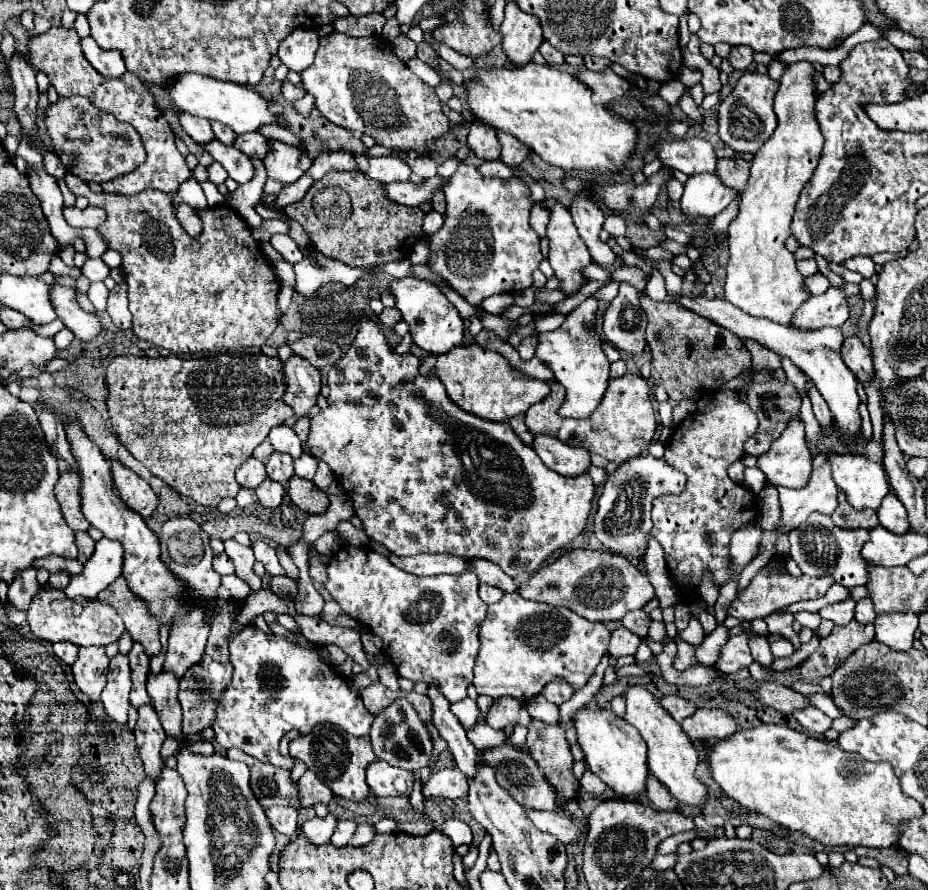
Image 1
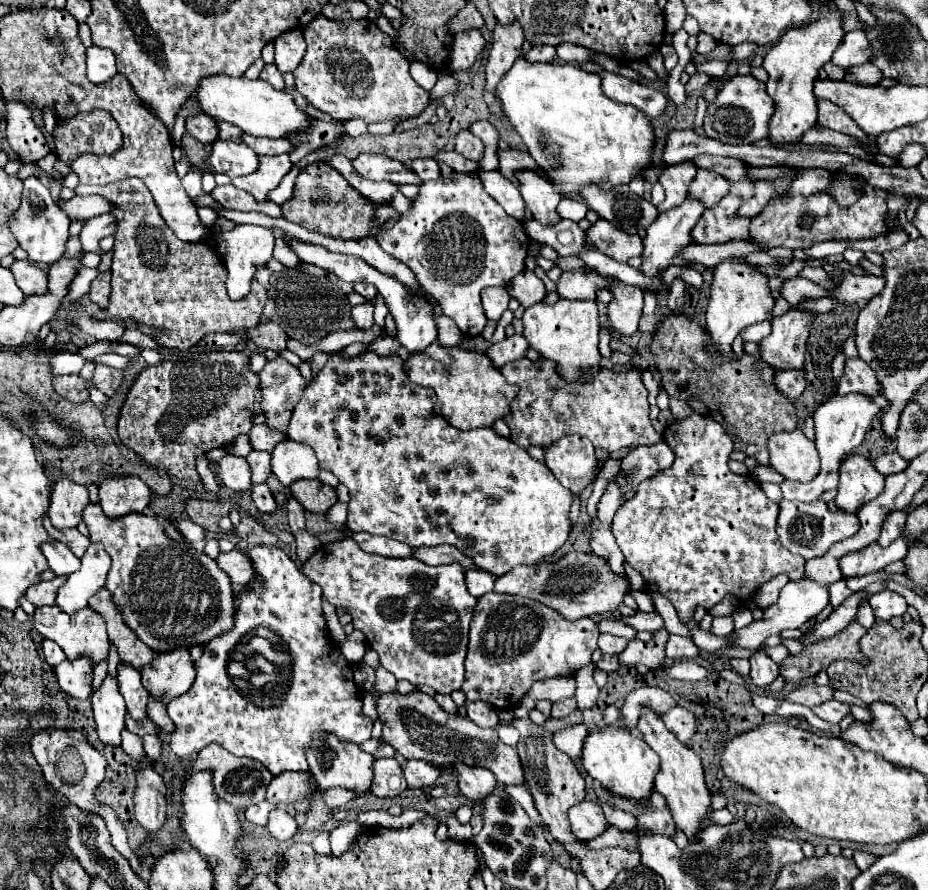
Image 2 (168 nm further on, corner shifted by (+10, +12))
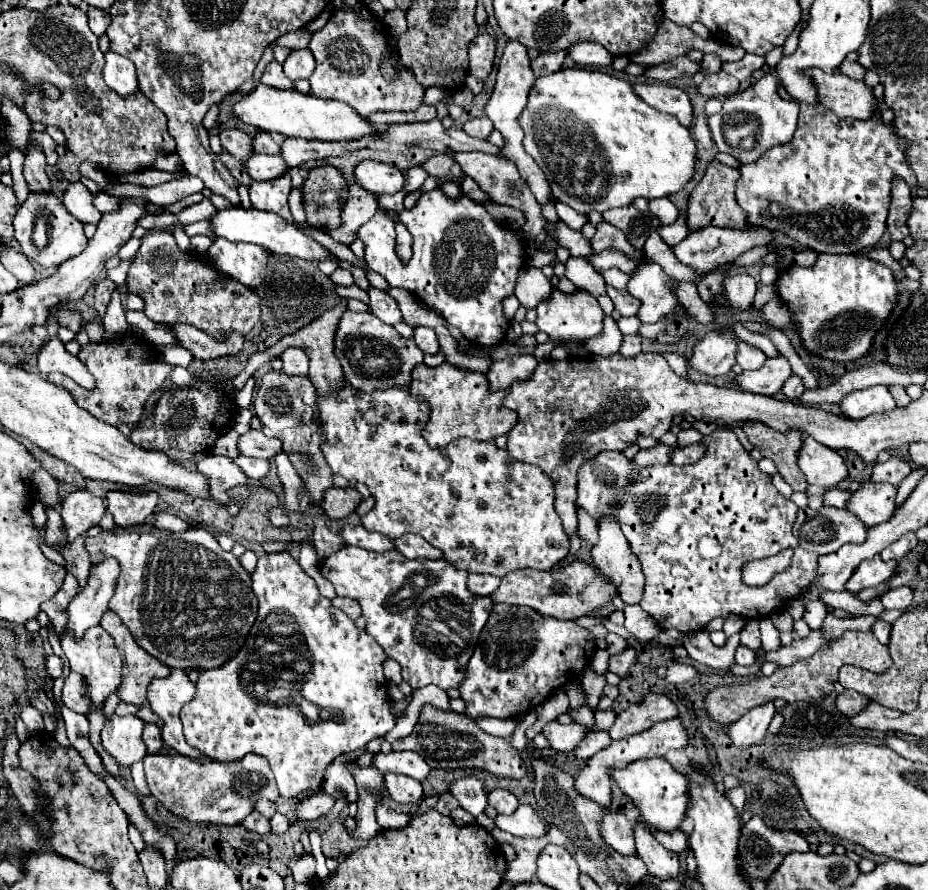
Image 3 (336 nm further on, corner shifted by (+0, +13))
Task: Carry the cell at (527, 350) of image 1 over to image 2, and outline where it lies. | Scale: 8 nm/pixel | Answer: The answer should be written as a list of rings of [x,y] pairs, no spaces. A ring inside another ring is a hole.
[[[511,335],[511,337],[505,337],[499,343],[493,343],[485,351],[485,355],[491,359],[491,363],[495,365],[495,369],[501,369],[509,361],[523,359],[525,353],[527,353],[527,349],[529,349],[529,343],[525,341],[523,335]]]

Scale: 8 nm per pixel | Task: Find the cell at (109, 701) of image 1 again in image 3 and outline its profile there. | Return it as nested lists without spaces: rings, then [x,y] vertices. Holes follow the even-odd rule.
[[[111,714],[105,718],[101,744],[117,760],[119,766],[131,766],[133,762],[145,758],[147,748],[141,740],[143,726],[145,722],[137,716]]]

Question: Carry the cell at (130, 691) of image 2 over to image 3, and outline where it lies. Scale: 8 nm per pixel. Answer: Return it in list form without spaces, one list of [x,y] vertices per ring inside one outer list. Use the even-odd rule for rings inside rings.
[[[145,728],[145,732],[143,732],[143,742],[147,744],[147,752],[149,752],[149,754],[155,754],[155,752],[159,752],[159,750],[161,750],[161,746],[163,746],[161,734],[153,732],[151,728]]]

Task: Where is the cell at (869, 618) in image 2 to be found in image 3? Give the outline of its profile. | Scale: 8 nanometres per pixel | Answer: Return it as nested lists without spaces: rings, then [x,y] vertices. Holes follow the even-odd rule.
[[[875,620],[873,626],[871,626],[871,632],[875,634],[875,638],[881,644],[887,644],[889,642],[889,632],[891,632],[891,624],[885,622],[885,620]]]

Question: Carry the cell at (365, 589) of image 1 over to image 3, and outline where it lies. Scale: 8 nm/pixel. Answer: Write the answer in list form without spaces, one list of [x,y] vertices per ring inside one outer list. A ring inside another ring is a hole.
[[[343,546],[339,552],[321,560],[319,574],[335,586],[337,596],[349,596],[361,604],[363,618],[367,620],[367,634],[377,640],[391,660],[401,664],[403,680],[409,686],[421,688],[427,684],[437,684],[443,690],[459,688],[467,662],[473,656],[477,636],[493,608],[491,598],[481,598],[469,592],[467,572],[447,564],[447,560],[407,560],[401,556],[401,552],[379,554],[357,546]]]

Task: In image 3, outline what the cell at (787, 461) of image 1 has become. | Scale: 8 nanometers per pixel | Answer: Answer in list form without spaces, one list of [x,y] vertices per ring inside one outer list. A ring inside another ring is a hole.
[[[805,438],[797,456],[797,464],[809,484],[833,488],[847,476],[847,466],[839,452],[819,444],[817,440]]]

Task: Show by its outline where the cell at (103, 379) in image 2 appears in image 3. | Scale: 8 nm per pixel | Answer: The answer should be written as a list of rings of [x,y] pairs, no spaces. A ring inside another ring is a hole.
[[[121,336],[117,344],[87,344],[79,352],[81,362],[89,368],[89,372],[95,376],[97,386],[93,390],[81,388],[77,382],[73,382],[69,376],[63,374],[49,374],[47,380],[55,386],[61,386],[69,390],[69,394],[75,398],[75,402],[85,408],[91,416],[107,422],[107,424],[119,424],[125,422],[129,426],[135,426],[139,420],[145,400],[151,396],[155,388],[163,384],[165,378],[169,378],[169,372],[173,366],[163,364],[157,360],[157,354],[153,354],[151,346],[145,342],[145,338],[137,336]]]

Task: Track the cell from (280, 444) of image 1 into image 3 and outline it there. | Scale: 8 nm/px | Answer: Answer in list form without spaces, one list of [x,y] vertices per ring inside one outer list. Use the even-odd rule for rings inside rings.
[[[249,430],[247,434],[243,434],[239,438],[239,450],[245,456],[267,458],[267,460],[271,460],[275,456],[275,452],[283,452],[277,438],[269,438],[259,430]]]

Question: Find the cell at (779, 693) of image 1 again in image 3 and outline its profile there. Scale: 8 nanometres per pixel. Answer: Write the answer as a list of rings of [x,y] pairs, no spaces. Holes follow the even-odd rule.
[[[845,690],[843,694],[839,694],[835,698],[835,706],[839,706],[839,712],[843,712],[845,716],[857,714],[859,710],[863,710],[867,706],[867,702],[869,700],[865,696],[861,696],[859,692],[855,692],[855,690]]]

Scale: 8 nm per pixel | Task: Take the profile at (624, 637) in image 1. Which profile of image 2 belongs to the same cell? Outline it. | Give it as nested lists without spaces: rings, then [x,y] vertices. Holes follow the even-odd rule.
[[[601,635],[599,637],[599,649],[603,655],[619,655],[621,649],[625,649],[627,639],[625,637],[615,637],[615,635]]]

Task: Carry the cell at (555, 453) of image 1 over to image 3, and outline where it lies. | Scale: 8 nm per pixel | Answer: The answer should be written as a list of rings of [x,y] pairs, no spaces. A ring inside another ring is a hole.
[[[719,426],[715,432],[703,436],[705,454],[699,462],[691,466],[657,464],[643,468],[635,474],[635,482],[629,488],[631,462],[621,452],[599,452],[583,462],[577,472],[577,506],[585,508],[593,518],[615,512],[625,538],[631,544],[633,554],[641,562],[645,574],[643,600],[639,602],[661,628],[677,628],[685,634],[703,630],[713,618],[737,614],[741,618],[765,618],[779,604],[787,604],[799,592],[803,592],[815,578],[817,556],[799,548],[799,542],[791,534],[793,520],[797,516],[797,506],[783,498],[771,484],[771,476],[757,468],[757,462],[745,452],[737,436]],[[793,548],[791,566],[769,580],[769,586],[753,588],[745,586],[741,580],[741,570],[747,562],[761,560],[777,554],[779,550]]]

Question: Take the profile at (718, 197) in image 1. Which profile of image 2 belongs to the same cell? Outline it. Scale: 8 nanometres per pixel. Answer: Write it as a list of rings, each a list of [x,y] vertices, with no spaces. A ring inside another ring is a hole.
[[[685,199],[683,205],[675,207],[673,211],[667,211],[667,213],[661,213],[657,217],[657,221],[653,221],[653,225],[649,225],[647,229],[647,237],[643,239],[643,255],[641,255],[641,265],[639,265],[639,271],[643,275],[649,275],[649,277],[655,277],[655,279],[661,279],[661,273],[673,263],[673,259],[691,243],[691,231],[693,231],[693,225],[697,223],[697,219],[701,217],[703,213],[703,205],[699,201],[689,201]]]

